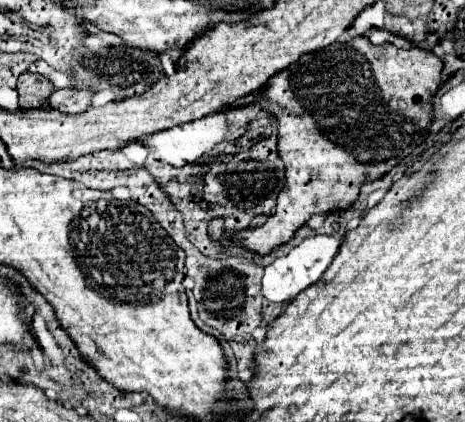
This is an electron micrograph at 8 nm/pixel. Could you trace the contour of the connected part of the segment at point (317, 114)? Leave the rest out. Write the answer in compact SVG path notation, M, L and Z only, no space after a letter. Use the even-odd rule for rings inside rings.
M356 37L350 43L332 43L322 51L302 55L294 65L268 81L258 101L262 109L274 113L278 119L278 153L286 169L286 185L278 195L278 209L264 225L248 227L234 235L226 233L222 217L214 217L208 225L210 239L222 249L240 245L258 255L268 255L276 245L288 243L312 215L328 215L354 205L362 183L390 173L394 165L426 139L426 127L434 121L434 111L430 111L432 101L440 85L442 59L426 49L398 49L396 45L376 47L366 37Z

